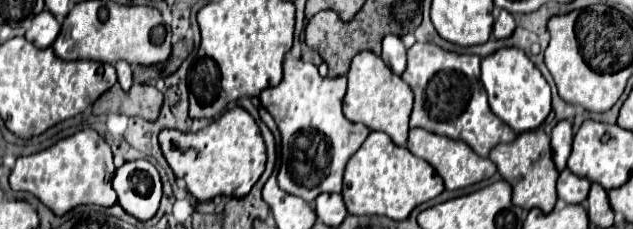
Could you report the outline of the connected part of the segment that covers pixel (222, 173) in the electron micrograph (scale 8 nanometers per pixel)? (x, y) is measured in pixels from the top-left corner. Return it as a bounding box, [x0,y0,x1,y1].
[159,107,267,201]

